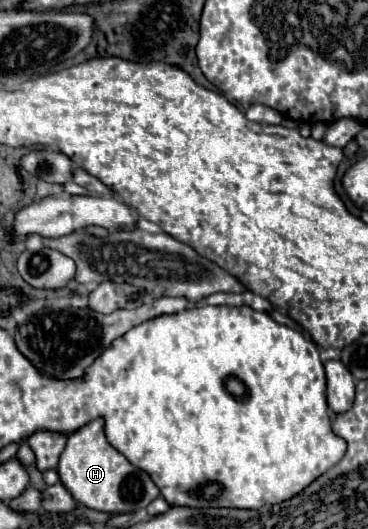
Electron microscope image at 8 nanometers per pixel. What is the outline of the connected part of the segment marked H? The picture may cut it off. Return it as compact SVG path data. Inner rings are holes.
M98 417L80 427L78 431L70 433L56 471L64 487L72 493L72 497L76 497L78 503L94 511L104 513L138 511L148 507L148 503L160 495L158 487L154 485L146 471L134 467L124 455L112 449L104 435L104 417Z

